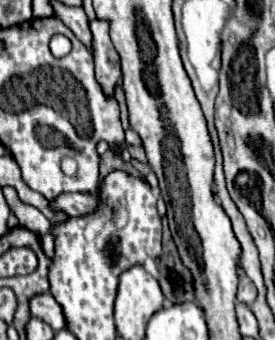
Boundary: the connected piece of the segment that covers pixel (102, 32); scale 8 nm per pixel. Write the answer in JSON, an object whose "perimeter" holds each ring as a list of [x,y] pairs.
{"perimeter":[[[92,19],[92,55],[94,55],[94,71],[96,81],[100,83],[104,95],[116,97],[116,85],[122,83],[120,79],[120,55],[116,53],[110,35],[108,35],[108,21]]]}

